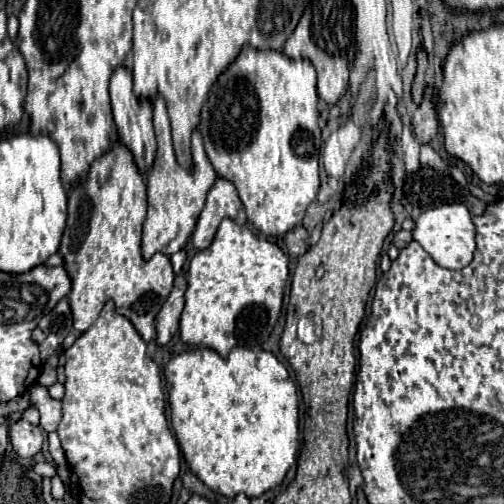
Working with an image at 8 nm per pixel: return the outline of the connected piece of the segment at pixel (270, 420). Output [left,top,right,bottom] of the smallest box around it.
[165,347,299,499]

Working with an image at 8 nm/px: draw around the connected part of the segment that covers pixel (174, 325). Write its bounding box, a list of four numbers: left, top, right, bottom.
[157,275,187,345]

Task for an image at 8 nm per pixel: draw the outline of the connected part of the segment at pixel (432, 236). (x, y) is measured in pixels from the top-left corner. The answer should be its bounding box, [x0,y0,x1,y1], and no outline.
[413,203,475,269]

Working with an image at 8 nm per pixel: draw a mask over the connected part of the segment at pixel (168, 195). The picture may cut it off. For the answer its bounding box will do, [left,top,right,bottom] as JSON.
[143,99,217,261]

